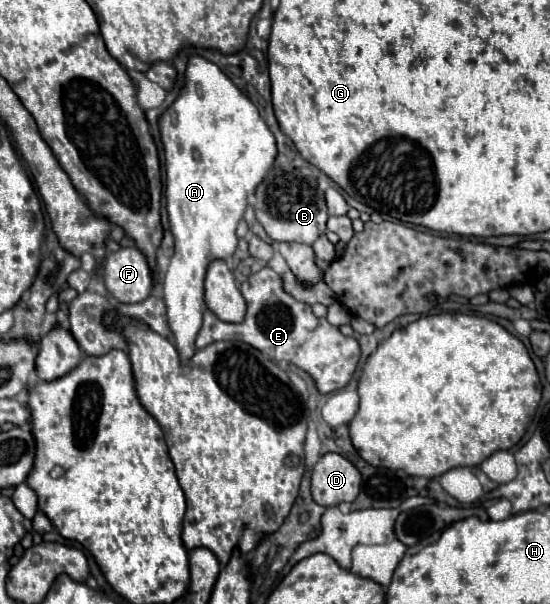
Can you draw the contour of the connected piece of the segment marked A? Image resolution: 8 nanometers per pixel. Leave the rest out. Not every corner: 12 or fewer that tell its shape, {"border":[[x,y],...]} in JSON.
{"border":[[187,59],[159,117],[175,255],[163,279],[181,361],[203,279],[277,157],[253,101]]}

